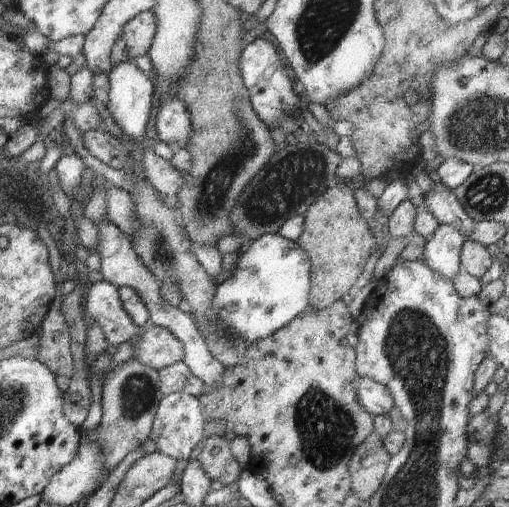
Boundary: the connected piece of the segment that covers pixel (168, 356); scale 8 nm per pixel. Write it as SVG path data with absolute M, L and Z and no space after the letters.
M153 326L141 332L133 343L133 357L140 363L162 370L185 357L184 345L168 328Z

